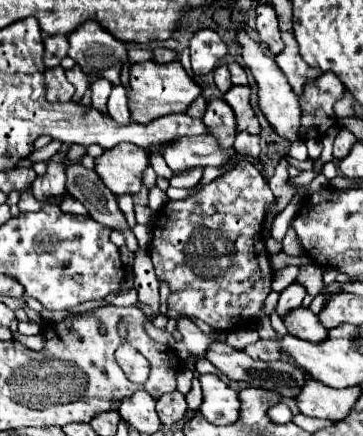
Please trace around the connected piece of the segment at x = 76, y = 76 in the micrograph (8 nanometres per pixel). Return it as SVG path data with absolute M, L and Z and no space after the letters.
M74 65L70 71L66 71L66 77L76 87L72 101L80 101L84 97L84 93L88 91L88 75L82 73L82 69L78 69L78 65Z

